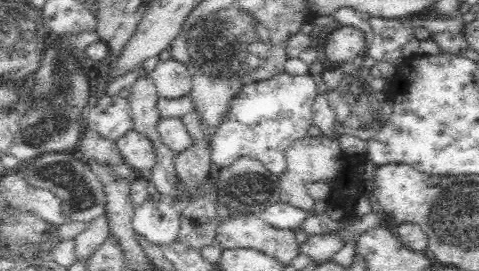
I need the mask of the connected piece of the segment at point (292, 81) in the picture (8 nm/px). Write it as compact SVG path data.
M284 72L281 75L270 77L266 80L253 81L245 84L229 102L229 115L222 119L214 131L212 139L211 163L216 169L228 167L242 157L260 162L275 176L282 176L286 172L286 151L294 142L309 137L308 129L313 125L312 107L318 92L313 76L292 76Z

